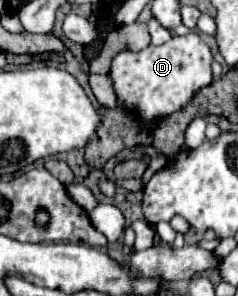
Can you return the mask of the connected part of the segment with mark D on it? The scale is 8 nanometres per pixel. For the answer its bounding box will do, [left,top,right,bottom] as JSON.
[111,32,213,124]

